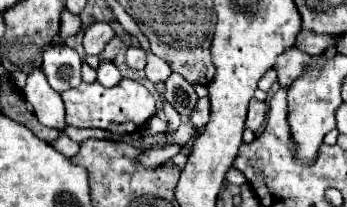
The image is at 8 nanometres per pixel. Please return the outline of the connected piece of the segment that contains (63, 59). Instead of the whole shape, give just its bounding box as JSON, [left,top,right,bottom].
[42,44,82,92]

